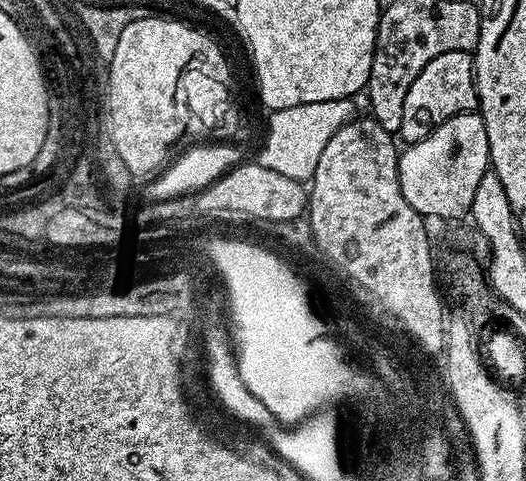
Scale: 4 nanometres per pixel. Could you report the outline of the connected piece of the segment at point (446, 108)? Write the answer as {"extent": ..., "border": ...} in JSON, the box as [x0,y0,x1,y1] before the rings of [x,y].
{"extent":[400,50,478,144],"border":[[[457,50],[456,52],[444,52],[440,56],[436,56],[436,60],[432,60],[428,64],[424,64],[424,72],[420,72],[420,76],[416,76],[414,81],[414,87],[408,92],[408,96],[404,100],[404,118],[402,120],[402,129],[400,131],[400,138],[403,138],[403,143],[409,144],[411,142],[419,142],[421,138],[427,138],[432,131],[439,128],[445,127],[447,124],[453,123],[450,122],[453,120],[457,114],[462,114],[465,110],[474,110],[478,105],[478,93],[474,87],[474,60],[473,57],[465,50]]]}

